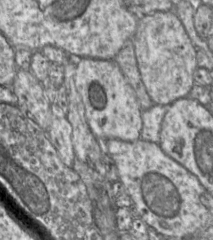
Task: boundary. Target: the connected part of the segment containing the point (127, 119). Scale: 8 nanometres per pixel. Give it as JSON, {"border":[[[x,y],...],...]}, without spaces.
{"border":[[[76,59],[74,82],[85,108],[87,124],[100,142],[109,139],[136,141],[142,130],[142,109],[131,85],[114,60]]]}

